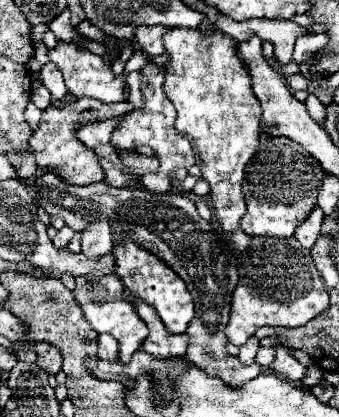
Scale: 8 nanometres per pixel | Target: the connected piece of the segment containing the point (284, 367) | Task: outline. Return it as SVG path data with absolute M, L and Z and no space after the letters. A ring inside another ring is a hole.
M273 346L273 350L275 350L275 360L271 364L271 370L277 376L281 376L281 378L285 378L289 382L299 382L307 374L307 368L303 364L299 364L289 354L289 350L285 350L283 346Z

